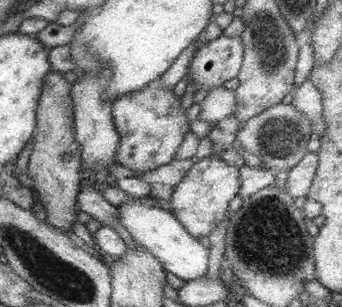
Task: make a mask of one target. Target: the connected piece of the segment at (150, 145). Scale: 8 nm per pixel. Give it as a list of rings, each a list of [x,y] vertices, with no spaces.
[[[149,86],[117,98],[112,108],[115,128],[119,133],[119,148],[115,152],[115,162],[141,174],[157,169],[173,161],[173,154],[189,132],[187,116],[179,104],[173,102],[173,94],[153,94]]]

